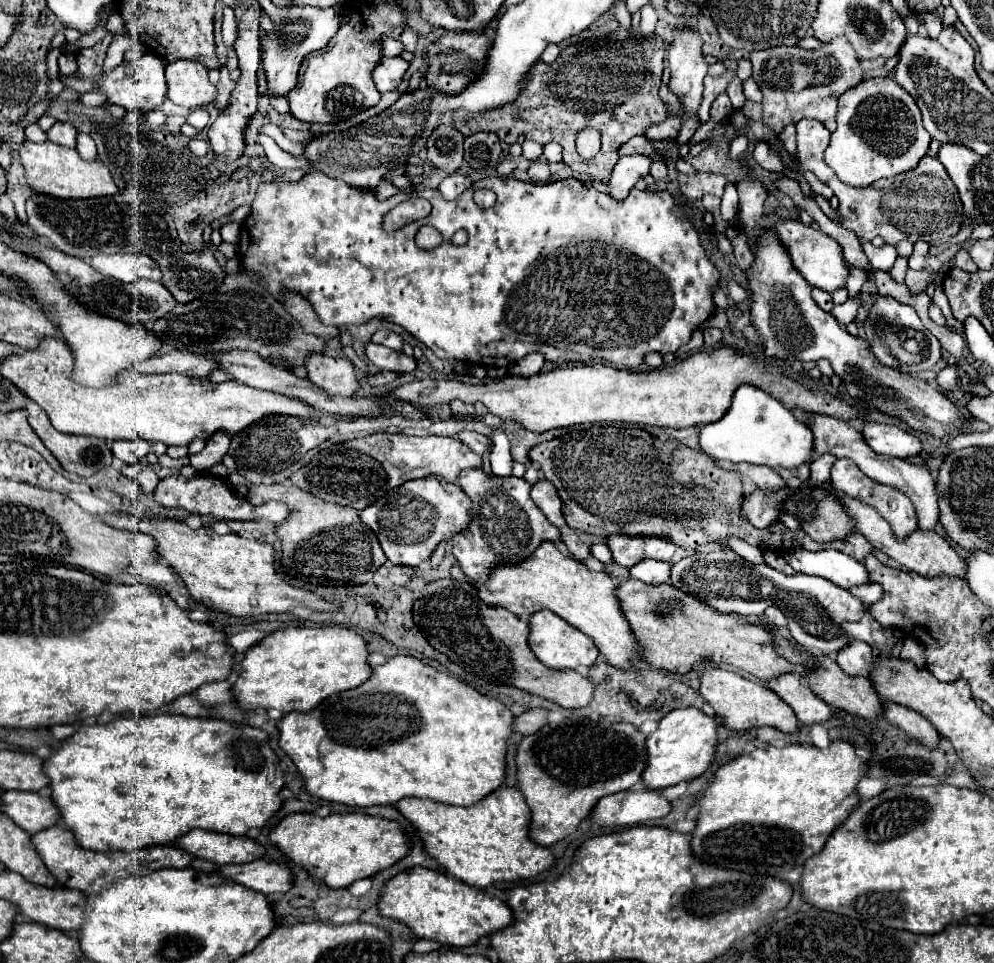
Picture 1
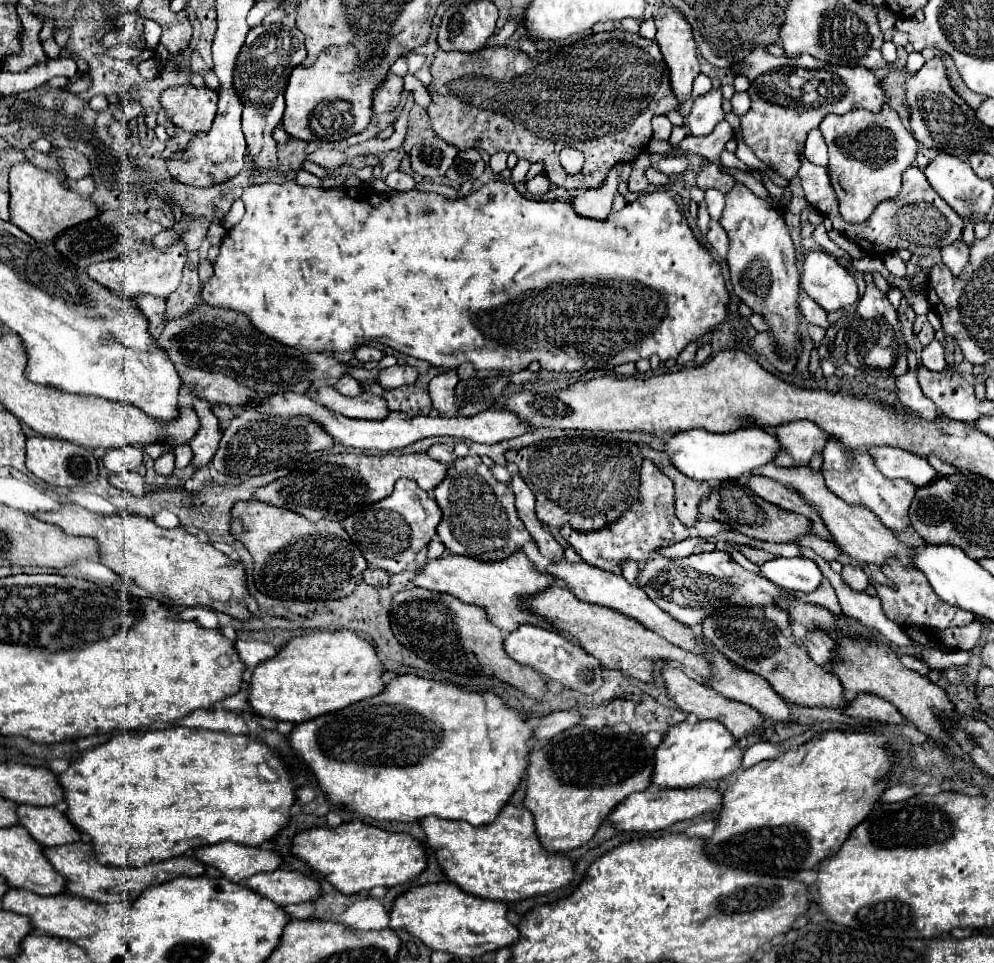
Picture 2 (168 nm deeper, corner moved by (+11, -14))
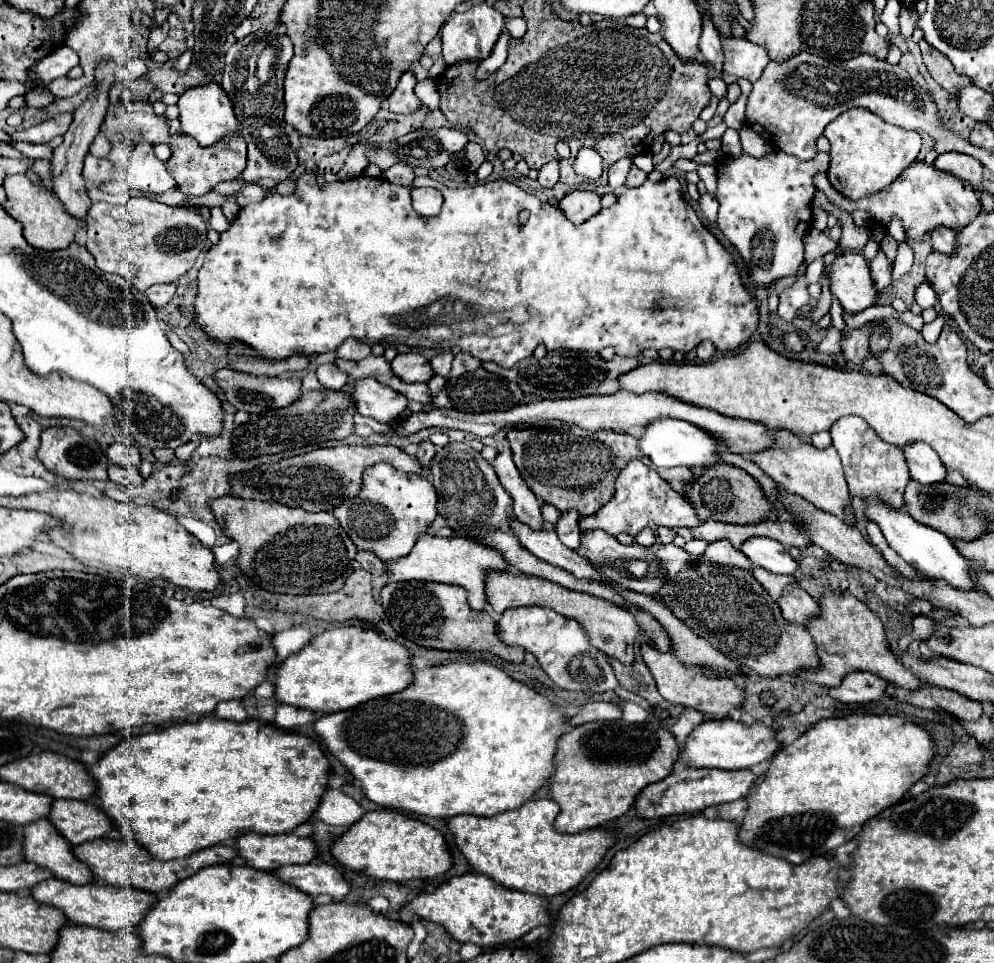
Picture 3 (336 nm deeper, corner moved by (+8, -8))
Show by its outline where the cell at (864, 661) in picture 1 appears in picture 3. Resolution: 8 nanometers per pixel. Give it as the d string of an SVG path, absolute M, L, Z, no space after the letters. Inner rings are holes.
M799 585L785 589L783 597L779 599L779 607L783 611L783 617L789 623L795 623L801 627L807 627L809 619L815 619L821 615L817 601L807 591L803 591Z

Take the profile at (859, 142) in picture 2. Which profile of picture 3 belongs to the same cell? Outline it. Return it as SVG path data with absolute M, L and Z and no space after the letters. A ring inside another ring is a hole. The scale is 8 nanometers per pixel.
M863 107L841 113L841 117L825 127L823 135L831 143L831 165L827 177L831 185L851 201L859 201L883 191L905 167L917 159L921 149L919 133L891 125Z

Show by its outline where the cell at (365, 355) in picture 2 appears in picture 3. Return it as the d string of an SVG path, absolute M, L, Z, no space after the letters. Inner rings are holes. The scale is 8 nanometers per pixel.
M347 339L347 341L337 349L337 357L341 357L341 359L359 361L359 359L365 359L367 355L371 355L371 345L363 343L363 341L357 341L357 339Z

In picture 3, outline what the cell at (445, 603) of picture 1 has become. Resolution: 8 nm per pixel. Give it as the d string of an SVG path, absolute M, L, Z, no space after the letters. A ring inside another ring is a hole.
M407 581L407 583L387 583L381 591L381 605L393 629L413 641L419 647L427 649L445 649L445 651L479 651L485 649L489 653L499 655L509 663L521 665L525 659L525 651L517 647L505 645L499 635L495 621L489 613L477 613L469 607L465 589L457 585L445 583L423 583L423 581Z

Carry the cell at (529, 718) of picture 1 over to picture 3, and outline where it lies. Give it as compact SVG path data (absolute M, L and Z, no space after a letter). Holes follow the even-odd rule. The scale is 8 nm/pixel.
M587 703L579 709L575 717L569 717L569 725L581 725L601 719L621 719L621 709L613 703Z

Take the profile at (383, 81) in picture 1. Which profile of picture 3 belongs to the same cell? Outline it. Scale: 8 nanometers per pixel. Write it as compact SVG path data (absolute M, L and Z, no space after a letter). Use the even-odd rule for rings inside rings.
M411 71L401 75L395 91L387 99L389 111L393 111L393 113L411 113L411 111L415 111L421 105L419 99L415 97L415 93L413 93L415 83L417 83L417 79L413 77Z

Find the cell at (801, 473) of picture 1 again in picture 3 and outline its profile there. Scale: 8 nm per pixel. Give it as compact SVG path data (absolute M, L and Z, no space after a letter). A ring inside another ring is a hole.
M789 431L777 433L777 449L767 449L765 453L753 453L751 459L783 489L797 493L817 505L819 509L839 517L845 521L847 509L853 509L851 495L847 491L847 483L841 469L841 459L833 447L815 449L811 443L799 439Z

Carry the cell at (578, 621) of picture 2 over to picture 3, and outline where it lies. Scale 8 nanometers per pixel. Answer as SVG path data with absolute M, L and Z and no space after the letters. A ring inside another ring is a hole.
M489 573L487 577L487 597L493 607L493 611L503 613L511 607L521 607L521 605L537 605L537 607L549 607L569 619L579 621L585 631L589 633L593 645L603 651L605 655L611 655L619 659L623 665L633 665L635 663L635 653L633 645L639 635L645 635L643 629L639 627L637 619L629 609L621 609L619 605L613 605L609 601L601 601L601 597L589 595L589 593L579 593L565 589L557 583L545 581L541 577L529 577L529 575L513 575L513 573Z

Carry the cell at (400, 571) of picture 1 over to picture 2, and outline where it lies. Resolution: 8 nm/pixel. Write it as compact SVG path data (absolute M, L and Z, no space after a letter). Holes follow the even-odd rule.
M368 567L364 573L362 573L362 579L368 583L368 585L372 585L372 587L378 587L378 589L382 589L382 587L388 587L388 573L386 571L382 571L382 569L372 569L372 567Z

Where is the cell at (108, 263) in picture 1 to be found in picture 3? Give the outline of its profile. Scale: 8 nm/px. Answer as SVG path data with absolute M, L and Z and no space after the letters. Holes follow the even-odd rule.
M133 197L133 203L113 205L97 201L87 211L87 249L105 273L125 277L135 289L147 291L155 283L177 283L185 275L207 241L207 225L187 209Z

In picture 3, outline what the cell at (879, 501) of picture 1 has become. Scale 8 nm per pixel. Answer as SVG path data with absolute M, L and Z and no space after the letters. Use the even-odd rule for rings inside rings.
M857 415L841 417L831 427L831 437L833 437L833 447L837 449L843 461L843 471L845 471L845 479L849 483L851 495L857 495L861 499L879 497L883 503L887 503L893 509L901 509L905 505L903 491L911 477L905 465L905 457L901 457L901 449L881 441L873 433L873 429L869 429L865 419Z

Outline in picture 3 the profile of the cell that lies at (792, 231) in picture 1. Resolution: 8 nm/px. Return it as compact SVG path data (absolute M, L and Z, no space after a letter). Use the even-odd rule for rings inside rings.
M841 253L835 261L825 269L825 277L829 281L831 295L839 299L847 313L859 313L871 307L877 301L877 291L873 289L873 279L869 273L869 265L861 253Z

